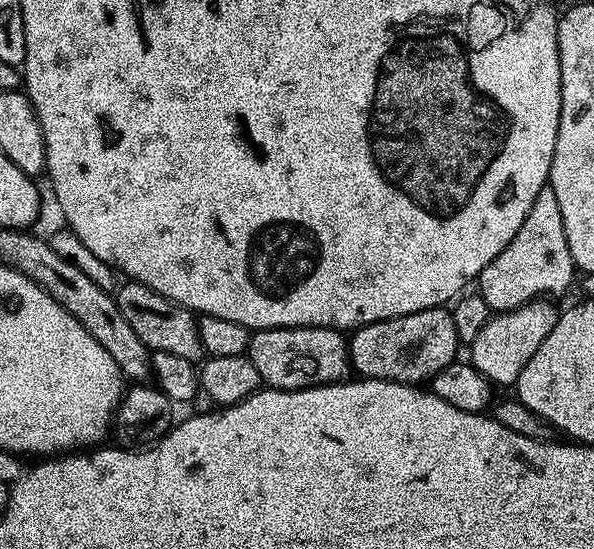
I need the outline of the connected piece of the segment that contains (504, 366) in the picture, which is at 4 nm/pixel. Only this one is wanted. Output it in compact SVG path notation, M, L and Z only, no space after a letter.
M546 298L535 299L512 311L492 314L485 329L481 329L481 333L477 333L477 337L469 345L471 366L477 368L496 388L510 388L514 385L521 377L521 369L529 365L529 357L537 353L541 341L545 341L545 337L549 337L553 330L553 325L557 325L561 311L551 303L554 302Z

